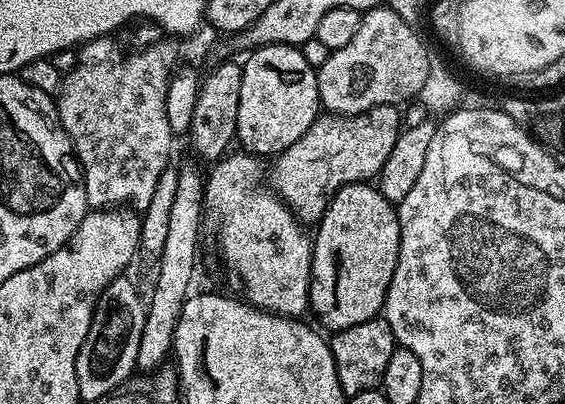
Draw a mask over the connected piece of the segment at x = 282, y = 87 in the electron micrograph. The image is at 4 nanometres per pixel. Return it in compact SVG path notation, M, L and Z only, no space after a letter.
M285 44L256 46L250 51L247 62L242 63L241 104L237 104L237 128L235 136L238 145L256 156L278 156L289 144L297 144L305 132L315 123L321 113L319 100L319 75L316 67L311 66L300 47Z

